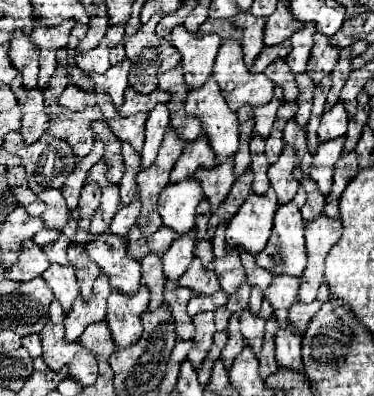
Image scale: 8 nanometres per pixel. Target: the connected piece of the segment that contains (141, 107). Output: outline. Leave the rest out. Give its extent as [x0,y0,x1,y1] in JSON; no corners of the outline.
[119,87,171,117]

